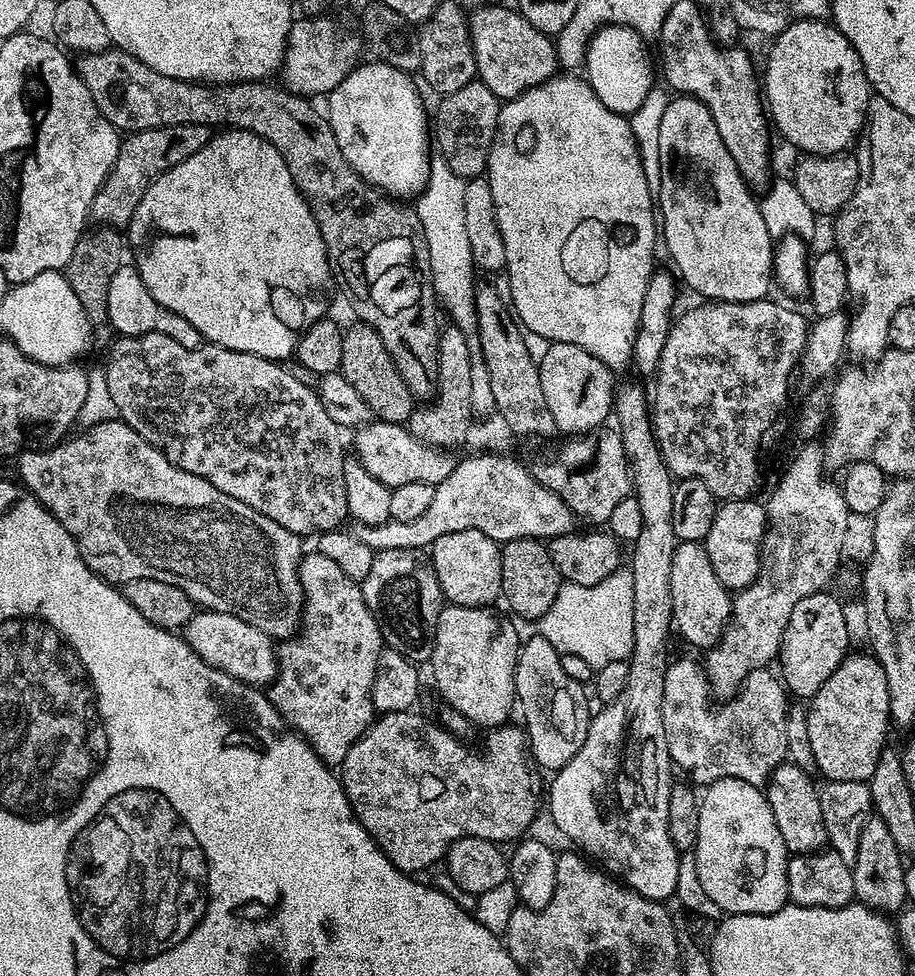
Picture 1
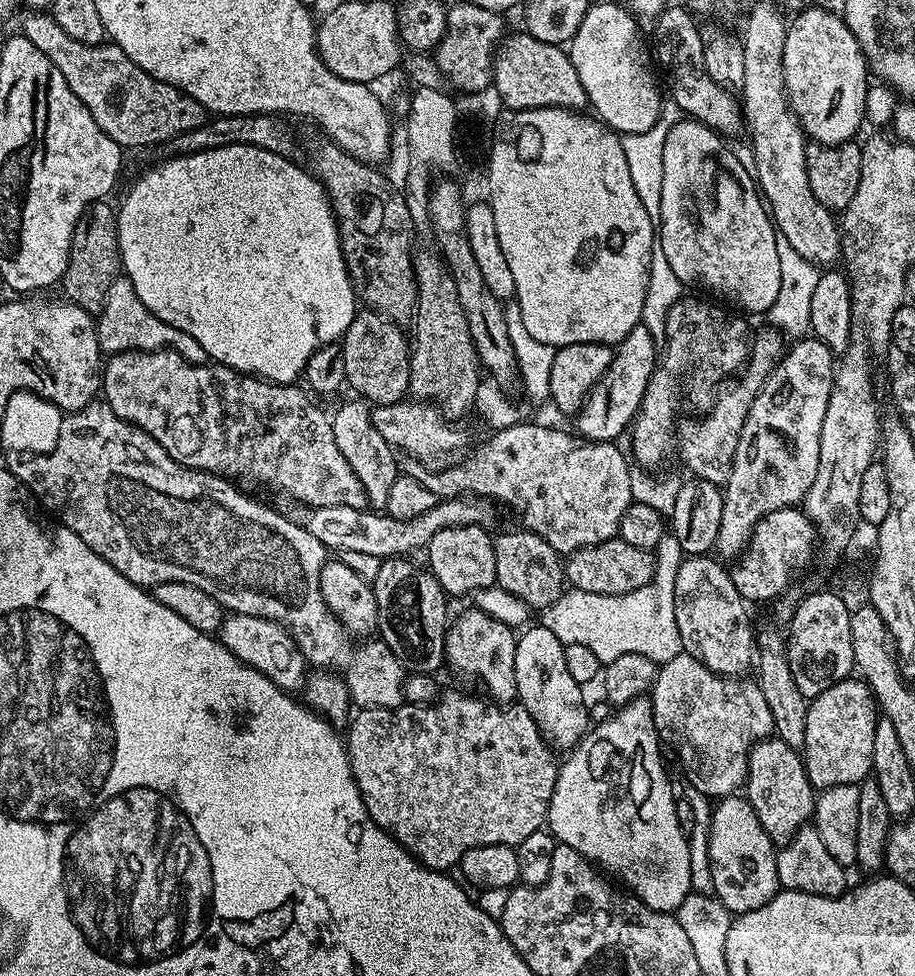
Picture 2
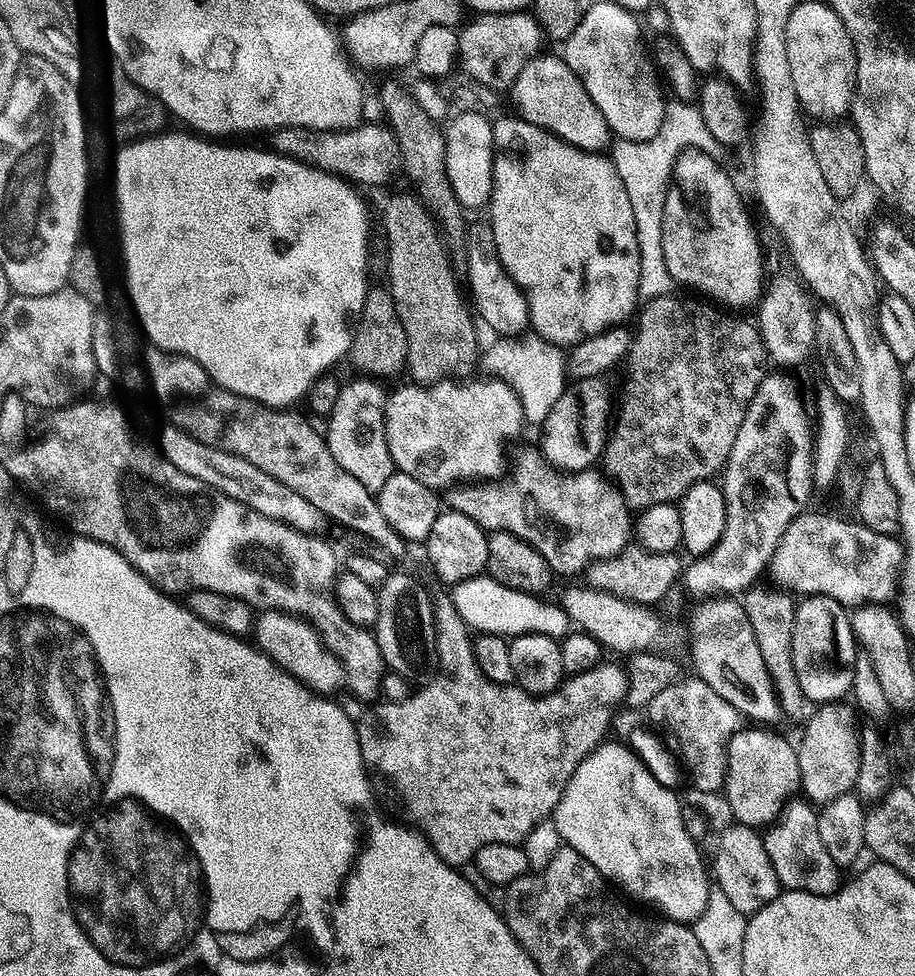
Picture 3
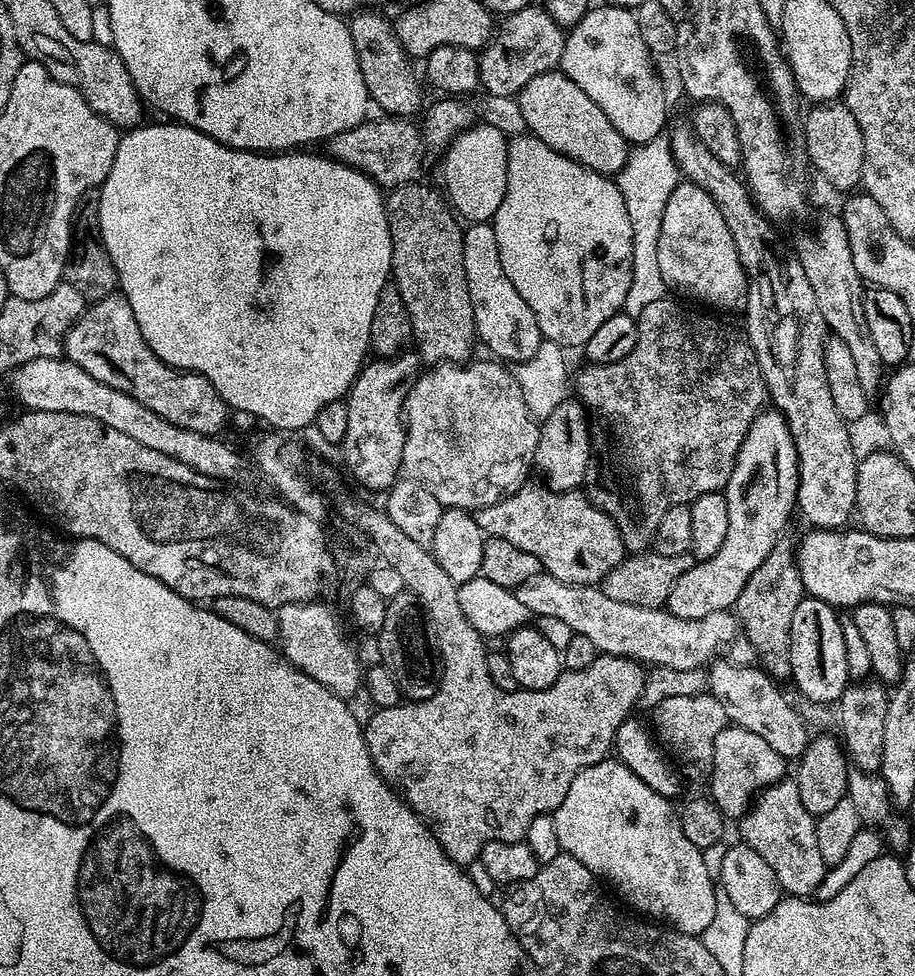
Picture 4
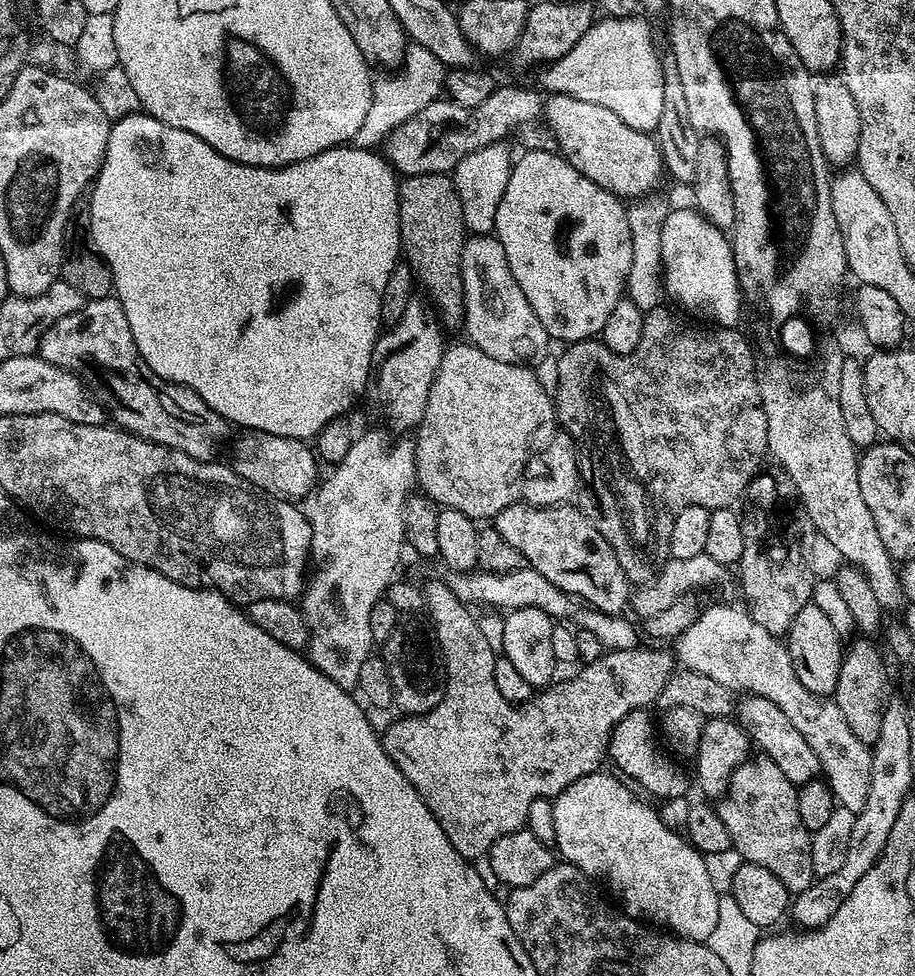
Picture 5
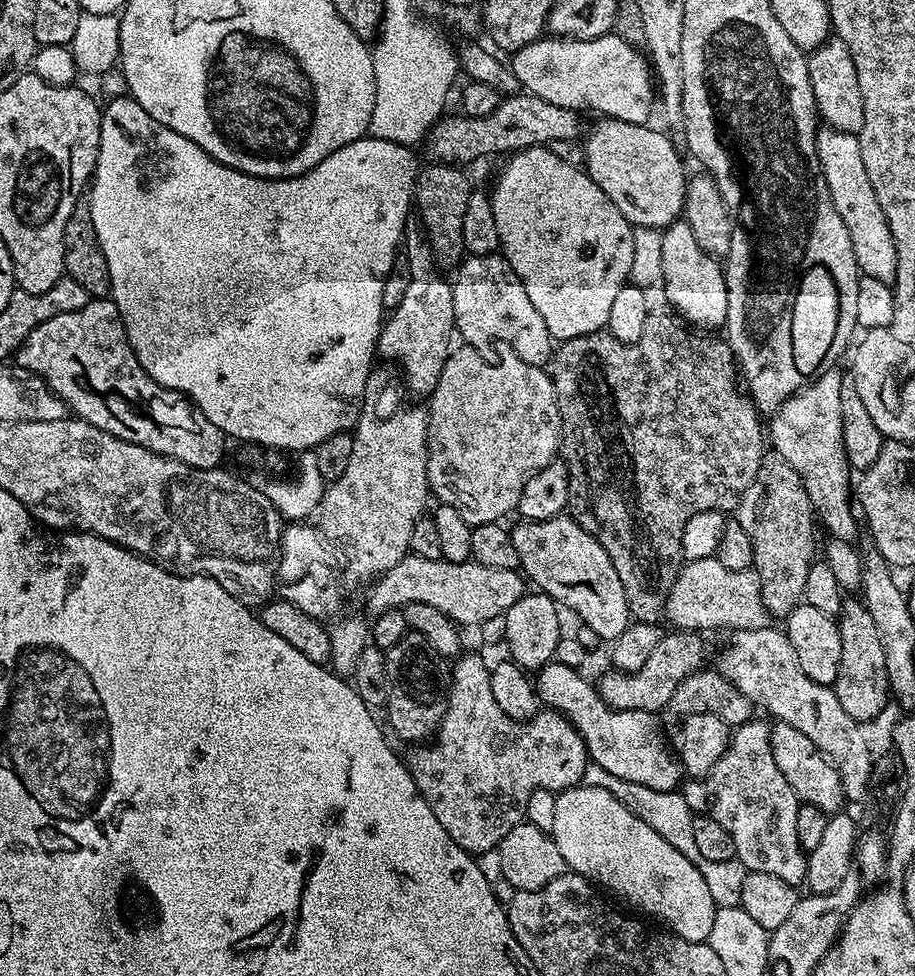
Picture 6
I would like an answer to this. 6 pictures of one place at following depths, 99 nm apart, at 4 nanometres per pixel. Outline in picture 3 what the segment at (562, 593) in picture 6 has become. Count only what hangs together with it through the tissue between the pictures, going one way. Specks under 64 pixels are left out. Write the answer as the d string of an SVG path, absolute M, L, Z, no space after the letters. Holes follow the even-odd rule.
M533 446L522 449L506 474L495 482L461 483L447 489L442 500L451 511L466 514L479 528L509 532L534 546L557 577L576 576L596 560L617 556L629 547L634 532L624 496L607 475L597 472L563 472Z

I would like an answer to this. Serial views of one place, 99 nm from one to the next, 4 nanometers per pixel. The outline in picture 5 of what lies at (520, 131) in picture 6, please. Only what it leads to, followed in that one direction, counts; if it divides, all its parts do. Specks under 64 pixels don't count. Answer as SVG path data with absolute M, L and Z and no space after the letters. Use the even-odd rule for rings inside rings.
M508 84L505 88L496 86L482 106L473 108L458 106L447 98L438 99L395 128L382 145L382 155L401 177L455 173L458 162L462 162L466 154L474 154L474 150L482 150L482 146L507 141L511 132L539 121L544 114L544 100L537 92L516 84Z

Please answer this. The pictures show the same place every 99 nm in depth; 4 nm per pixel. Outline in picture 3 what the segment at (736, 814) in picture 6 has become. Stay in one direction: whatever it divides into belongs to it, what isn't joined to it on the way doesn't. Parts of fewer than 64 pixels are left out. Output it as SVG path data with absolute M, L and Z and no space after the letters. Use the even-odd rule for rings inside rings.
M796 798L785 804L776 823L763 833L766 854L770 854L770 866L774 866L774 874L781 885L789 892L809 892L815 896L829 896L840 891L842 869L830 858L822 838L818 835L817 809L807 799Z

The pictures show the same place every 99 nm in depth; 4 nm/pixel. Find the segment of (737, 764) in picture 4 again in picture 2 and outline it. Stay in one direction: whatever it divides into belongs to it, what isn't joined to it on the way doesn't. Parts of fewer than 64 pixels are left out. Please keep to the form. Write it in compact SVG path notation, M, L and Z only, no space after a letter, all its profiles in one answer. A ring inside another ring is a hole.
M775 738L759 740L753 746L748 756L746 799L754 814L758 814L758 822L762 822L762 830L766 830L773 844L788 844L790 838L794 838L794 834L798 834L798 830L811 821L817 795L817 789L812 787L801 753L797 749Z

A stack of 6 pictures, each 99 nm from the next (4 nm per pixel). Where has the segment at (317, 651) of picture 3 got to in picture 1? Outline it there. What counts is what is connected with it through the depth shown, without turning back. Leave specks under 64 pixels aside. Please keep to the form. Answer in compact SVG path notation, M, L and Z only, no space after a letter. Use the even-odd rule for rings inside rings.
M197 611L182 629L184 641L210 666L238 678L243 684L268 686L276 678L278 671L278 648L273 637L268 636L258 626L234 618L234 614Z

